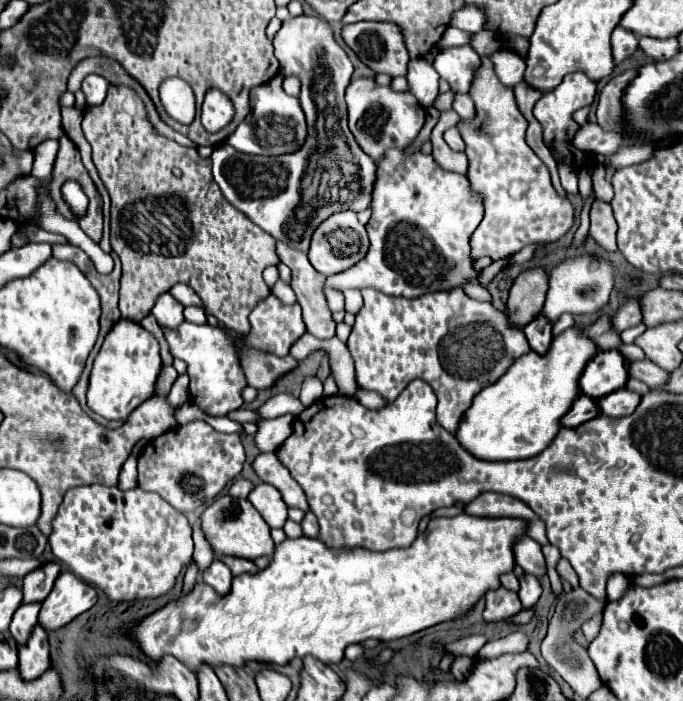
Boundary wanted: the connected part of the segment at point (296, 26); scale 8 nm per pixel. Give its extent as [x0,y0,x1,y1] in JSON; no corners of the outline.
[211,14,377,252]

